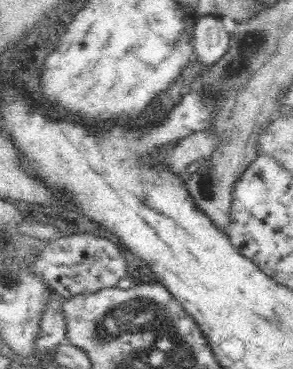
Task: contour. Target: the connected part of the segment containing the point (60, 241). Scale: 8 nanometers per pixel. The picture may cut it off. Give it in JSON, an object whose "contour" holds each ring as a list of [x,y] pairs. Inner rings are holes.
{"contour":[[[66,233],[56,240],[47,241],[37,261],[37,270],[55,292],[67,298],[81,291],[93,293],[117,285],[127,275],[126,259],[117,246],[105,238]]]}

